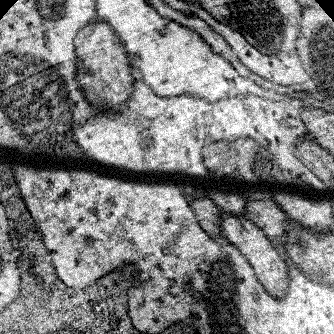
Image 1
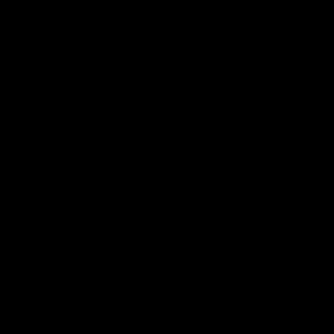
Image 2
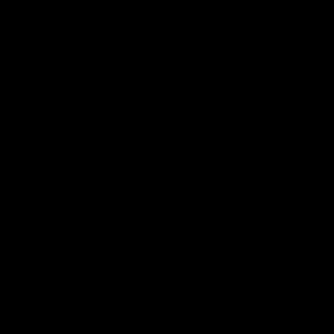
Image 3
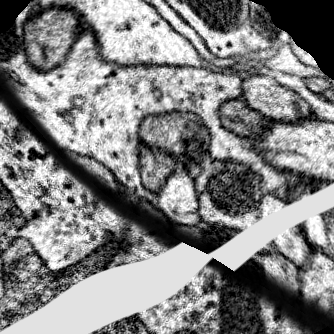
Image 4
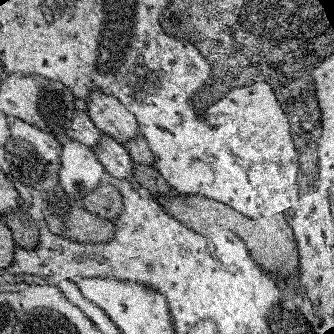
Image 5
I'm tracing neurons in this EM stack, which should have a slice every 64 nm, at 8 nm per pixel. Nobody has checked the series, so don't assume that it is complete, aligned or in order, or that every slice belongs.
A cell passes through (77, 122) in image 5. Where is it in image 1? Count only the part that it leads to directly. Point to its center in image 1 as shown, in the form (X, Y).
(269, 219)

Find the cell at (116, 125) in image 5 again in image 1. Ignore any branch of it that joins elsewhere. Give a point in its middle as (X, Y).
(270, 269)

